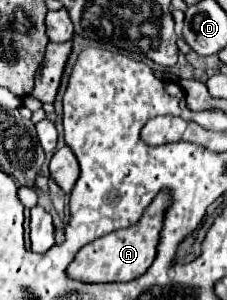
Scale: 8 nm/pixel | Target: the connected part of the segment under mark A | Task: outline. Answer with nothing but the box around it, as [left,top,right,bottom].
[66,195,168,283]

